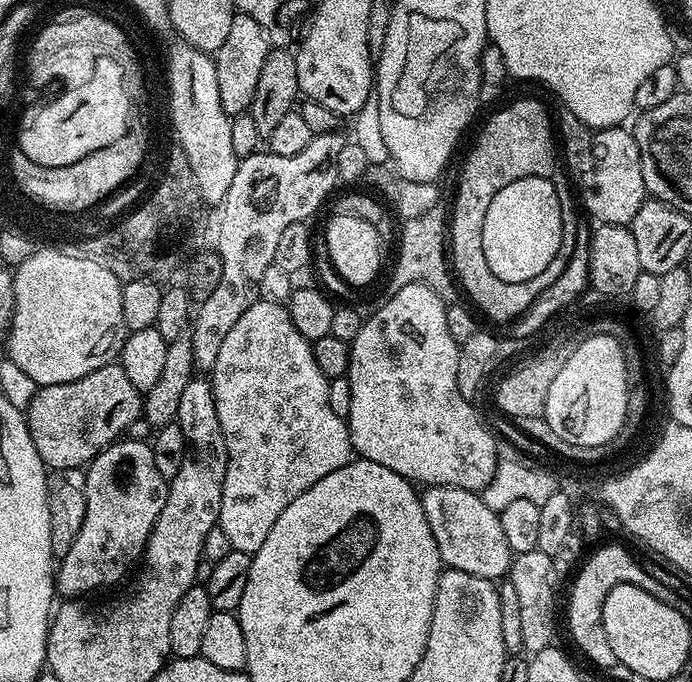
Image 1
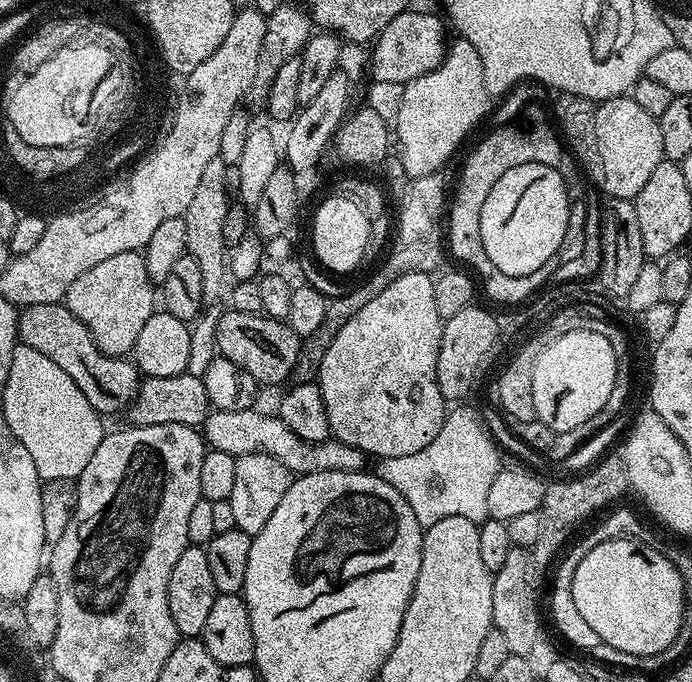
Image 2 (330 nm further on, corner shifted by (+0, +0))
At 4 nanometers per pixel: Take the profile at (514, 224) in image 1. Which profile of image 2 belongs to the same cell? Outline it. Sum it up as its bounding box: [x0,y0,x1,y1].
[484,164,564,272]

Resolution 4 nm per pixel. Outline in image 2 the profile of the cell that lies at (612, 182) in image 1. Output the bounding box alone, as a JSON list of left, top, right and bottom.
[593,94,665,200]

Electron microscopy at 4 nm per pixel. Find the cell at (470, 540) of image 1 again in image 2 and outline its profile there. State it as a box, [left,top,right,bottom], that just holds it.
[202,407,366,476]

